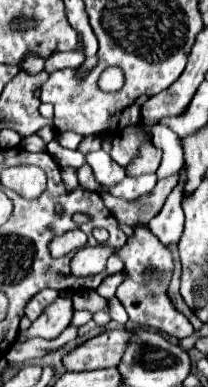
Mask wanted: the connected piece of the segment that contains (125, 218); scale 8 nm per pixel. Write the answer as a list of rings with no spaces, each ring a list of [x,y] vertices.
[[[172,174],[166,178],[160,178],[156,188],[144,196],[140,196],[134,202],[122,200],[122,198],[114,198],[108,194],[102,194],[104,204],[108,206],[108,210],[124,224],[128,226],[136,226],[136,224],[148,224],[148,220],[152,216],[156,216],[166,200],[166,196],[172,192],[172,188],[176,188],[180,174]]]

